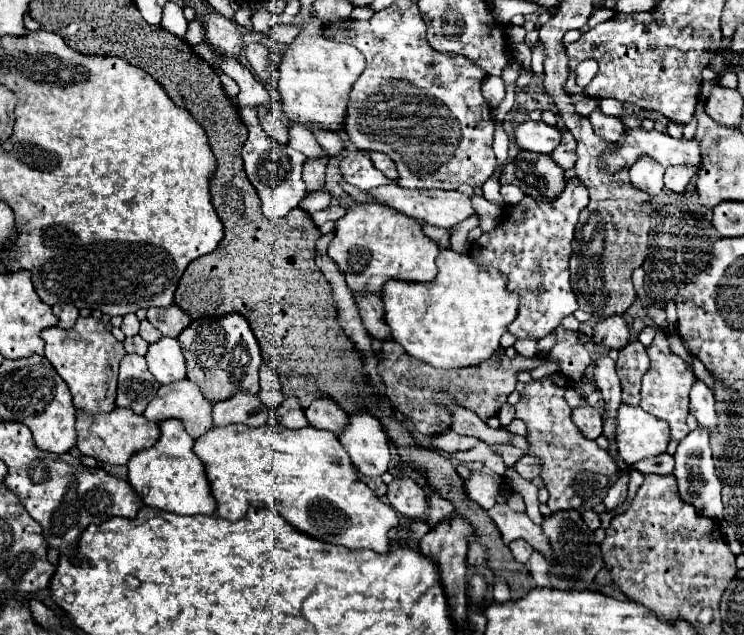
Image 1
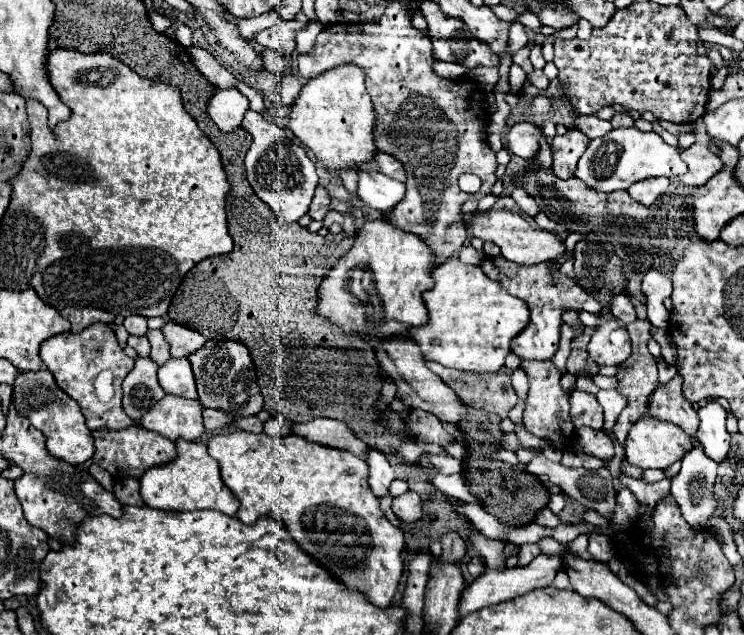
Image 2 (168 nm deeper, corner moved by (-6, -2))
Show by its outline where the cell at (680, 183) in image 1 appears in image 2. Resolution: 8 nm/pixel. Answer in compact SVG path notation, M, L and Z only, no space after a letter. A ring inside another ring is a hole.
M704 124L698 126L696 144L682 152L682 160L688 164L688 172L679 177L685 185L701 186L724 168L722 160L708 148L708 138L704 136Z

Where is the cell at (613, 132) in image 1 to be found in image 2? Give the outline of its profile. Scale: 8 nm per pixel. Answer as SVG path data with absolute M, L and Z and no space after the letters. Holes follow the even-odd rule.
M574 116L574 128L578 128L590 140L594 140L608 134L612 130L612 124L606 120L600 120L598 116Z

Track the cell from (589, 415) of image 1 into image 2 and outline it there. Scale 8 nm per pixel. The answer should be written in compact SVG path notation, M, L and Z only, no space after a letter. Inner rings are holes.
M578 428L576 430L576 444L580 450L588 456L596 456L604 462L610 462L614 458L614 442L608 434L602 430L592 430L592 428Z

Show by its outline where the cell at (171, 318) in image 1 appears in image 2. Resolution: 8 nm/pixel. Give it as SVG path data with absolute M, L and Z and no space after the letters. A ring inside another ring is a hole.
M166 322L162 332L170 344L170 352L174 358L188 358L190 354L194 354L196 350L200 350L206 344L204 336L200 336L198 332L192 332L190 328L184 328L180 324Z

